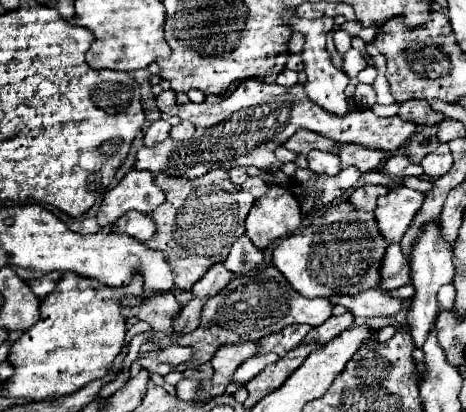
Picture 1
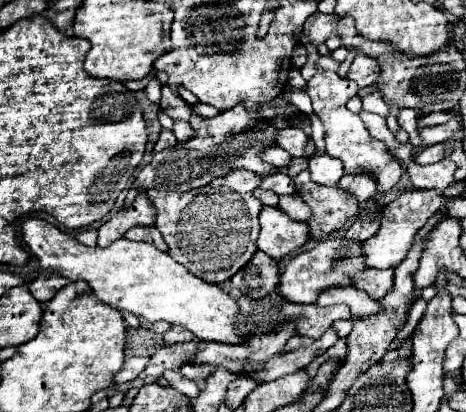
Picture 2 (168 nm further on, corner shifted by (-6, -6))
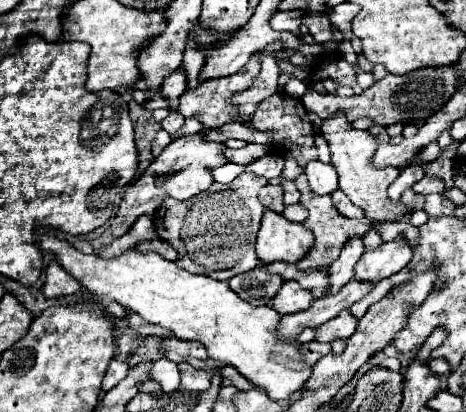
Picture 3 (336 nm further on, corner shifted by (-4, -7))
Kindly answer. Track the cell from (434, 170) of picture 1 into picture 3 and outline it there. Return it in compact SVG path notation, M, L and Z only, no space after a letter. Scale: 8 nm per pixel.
M424 175L424 179L420 179L418 183L414 183L412 187L416 193L422 193L422 195L430 195L430 193L442 193L446 189L444 181L440 177L430 177L430 175Z

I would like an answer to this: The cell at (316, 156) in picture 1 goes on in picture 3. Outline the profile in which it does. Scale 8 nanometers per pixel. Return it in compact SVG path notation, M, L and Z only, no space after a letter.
M310 161L306 165L306 175L310 189L318 195L326 195L338 189L338 173L332 163L322 163L322 161Z

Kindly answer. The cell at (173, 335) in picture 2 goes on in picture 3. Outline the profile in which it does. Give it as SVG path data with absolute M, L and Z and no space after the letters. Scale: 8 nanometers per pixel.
M146 337L144 345L136 349L136 353L128 359L128 365L134 367L136 363L142 363L146 359L154 359L158 361L160 357L164 357L164 351L162 351L162 337Z

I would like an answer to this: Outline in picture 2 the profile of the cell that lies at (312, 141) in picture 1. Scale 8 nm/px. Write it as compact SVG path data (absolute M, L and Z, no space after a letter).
M296 126L284 128L276 134L276 144L282 146L290 156L304 156L306 134L304 134L304 130L300 130Z

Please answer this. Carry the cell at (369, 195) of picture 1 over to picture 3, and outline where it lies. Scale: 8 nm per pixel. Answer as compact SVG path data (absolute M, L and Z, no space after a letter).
M362 237L348 239L348 243L342 247L340 257L328 267L328 273L330 273L330 279L332 279L330 293L336 293L344 283L348 283L354 277L354 267L358 263L362 251L364 251Z

